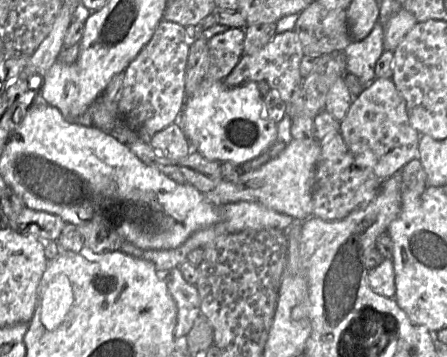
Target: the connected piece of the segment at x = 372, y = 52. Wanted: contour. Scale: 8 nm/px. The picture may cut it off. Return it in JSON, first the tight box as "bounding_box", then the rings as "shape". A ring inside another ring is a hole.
{"bounding_box":[342,22,384,85],"shape":[[[377,22],[369,35],[361,41],[351,41],[342,51],[346,59],[346,71],[355,75],[363,85],[372,82],[375,65],[384,52],[384,25]]]}

